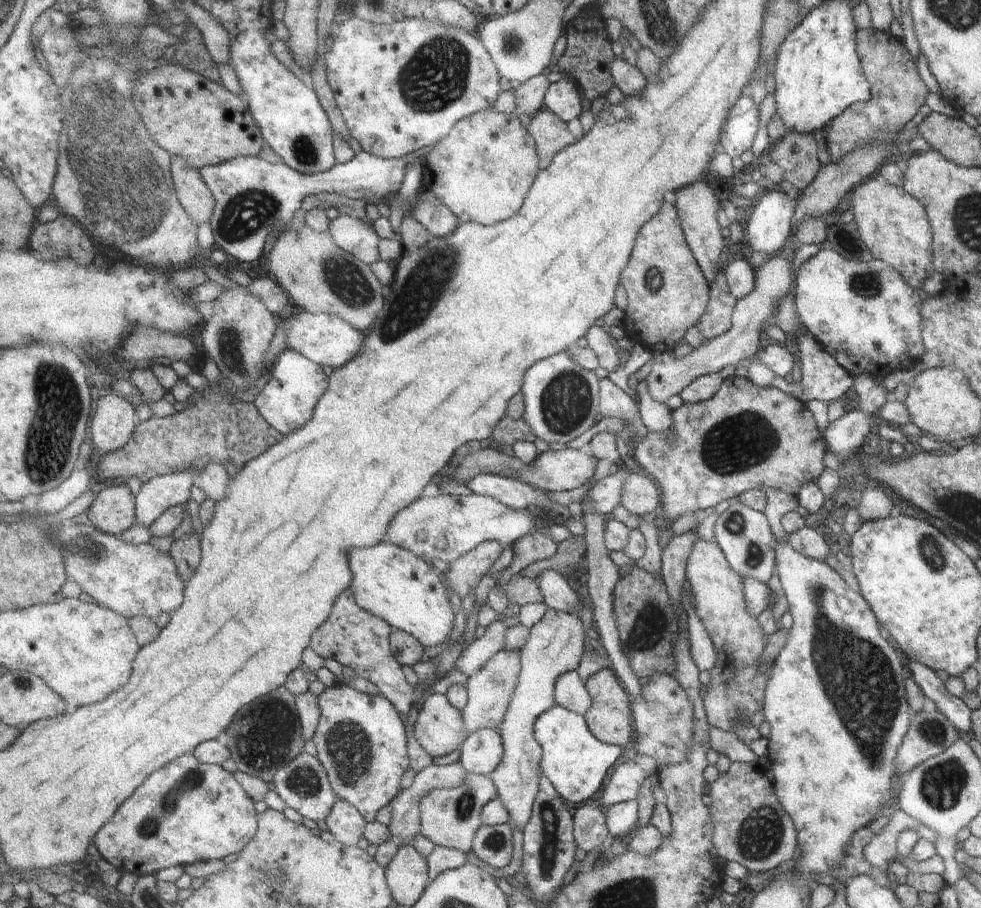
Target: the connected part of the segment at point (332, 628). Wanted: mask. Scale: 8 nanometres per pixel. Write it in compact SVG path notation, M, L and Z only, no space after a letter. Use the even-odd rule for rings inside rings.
M350 587L337 598L329 620L313 632L310 647L323 659L334 659L341 665L353 669L357 676L369 680L400 714L407 715L415 702L415 690L405 678L403 665L392 654L391 630L392 627L385 620L357 605L354 591Z

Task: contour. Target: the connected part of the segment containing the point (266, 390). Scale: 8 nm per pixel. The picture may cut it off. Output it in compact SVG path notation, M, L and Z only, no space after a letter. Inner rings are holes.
M289 349L275 358L269 373L271 379L260 390L253 404L270 426L287 436L287 434L303 428L307 422L311 421L319 398L326 394L327 388L330 386L330 378L327 377L318 363L311 361L303 354L299 354L297 350Z

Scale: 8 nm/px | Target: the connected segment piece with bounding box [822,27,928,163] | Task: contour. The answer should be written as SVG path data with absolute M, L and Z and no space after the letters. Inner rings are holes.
M870 27L856 31L856 42L864 76L869 85L870 98L867 102L858 101L847 106L822 129L826 149L833 163L843 154L859 149L859 146L867 144L878 135L904 127L917 114L919 107L924 105L925 94L928 92L901 39Z

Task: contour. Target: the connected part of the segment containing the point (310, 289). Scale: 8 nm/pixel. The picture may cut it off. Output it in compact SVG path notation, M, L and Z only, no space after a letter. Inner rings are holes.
M308 225L299 230L285 229L281 232L279 240L272 245L268 254L268 266L270 275L286 290L298 309L313 314L340 316L364 334L368 333L367 328L377 320L377 316L386 304L387 297L383 296L383 285L375 276L373 269L362 259L343 250L329 231L319 232Z

